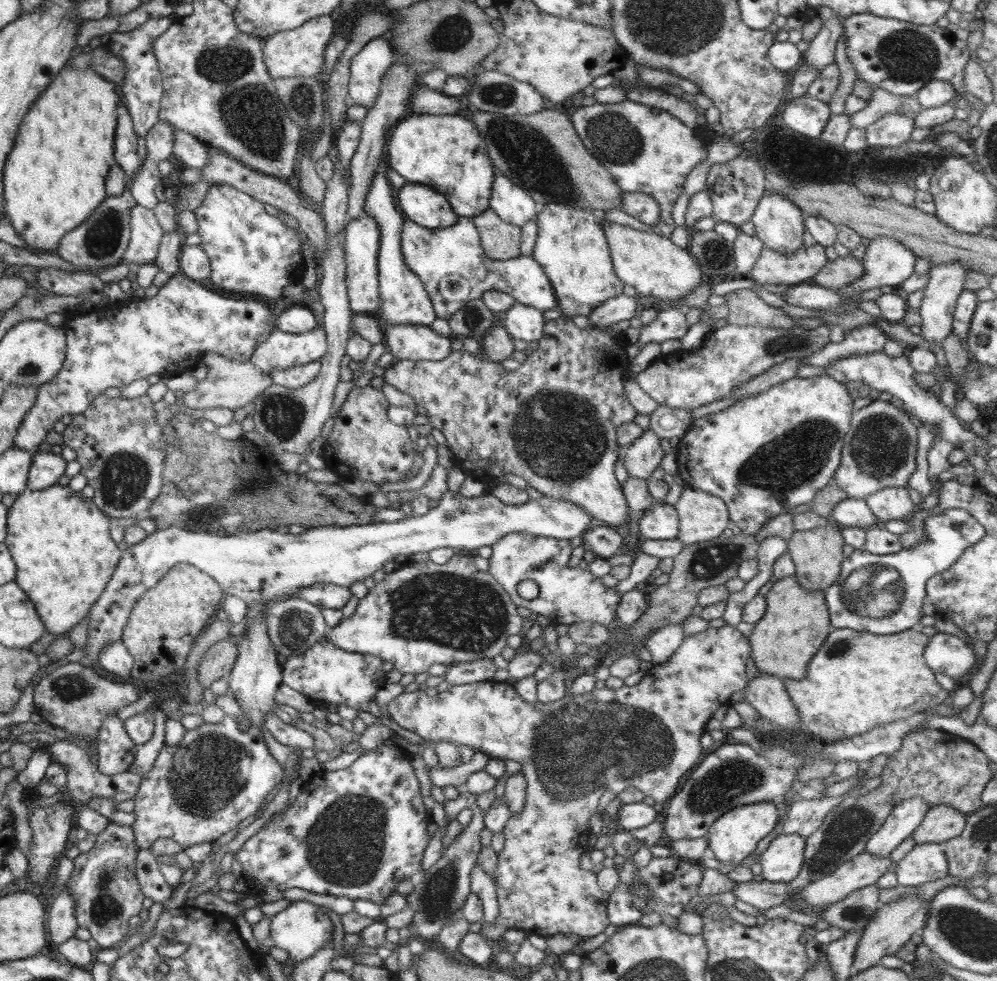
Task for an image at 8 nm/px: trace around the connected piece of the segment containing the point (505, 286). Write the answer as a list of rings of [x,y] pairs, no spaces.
[[[460,216],[457,221],[446,228],[424,228],[412,220],[403,217],[401,232],[401,251],[404,262],[422,281],[437,318],[450,319],[464,302],[446,304],[440,296],[440,280],[450,274],[458,274],[470,280],[476,290],[475,298],[481,298],[487,290],[507,292],[525,306],[542,312],[558,306],[554,289],[539,262],[532,257],[519,255],[510,260],[494,260],[485,255],[479,232],[471,217]]]

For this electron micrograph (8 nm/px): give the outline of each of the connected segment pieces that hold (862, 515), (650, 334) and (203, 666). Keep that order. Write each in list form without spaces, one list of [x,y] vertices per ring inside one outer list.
[[[846,498],[841,500],[830,513],[830,520],[840,528],[868,529],[877,525],[871,510],[866,505],[865,499]]]
[[[663,308],[657,312],[656,319],[641,328],[640,342],[662,342],[665,340],[678,340],[688,332],[685,314],[680,309]]]
[[[220,640],[206,652],[198,668],[199,683],[206,689],[214,680],[228,677],[238,658],[238,644]]]

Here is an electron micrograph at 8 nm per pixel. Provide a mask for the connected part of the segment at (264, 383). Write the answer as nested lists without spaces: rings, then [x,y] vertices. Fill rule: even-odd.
[[[205,352],[200,362],[207,366],[207,377],[197,382],[192,392],[183,396],[185,405],[191,409],[227,408],[236,411],[237,408],[248,408],[272,383],[270,375],[256,368],[250,361],[232,362],[216,352]]]

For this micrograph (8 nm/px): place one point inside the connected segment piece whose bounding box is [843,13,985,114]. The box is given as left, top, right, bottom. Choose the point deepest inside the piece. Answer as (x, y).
(891, 55)

